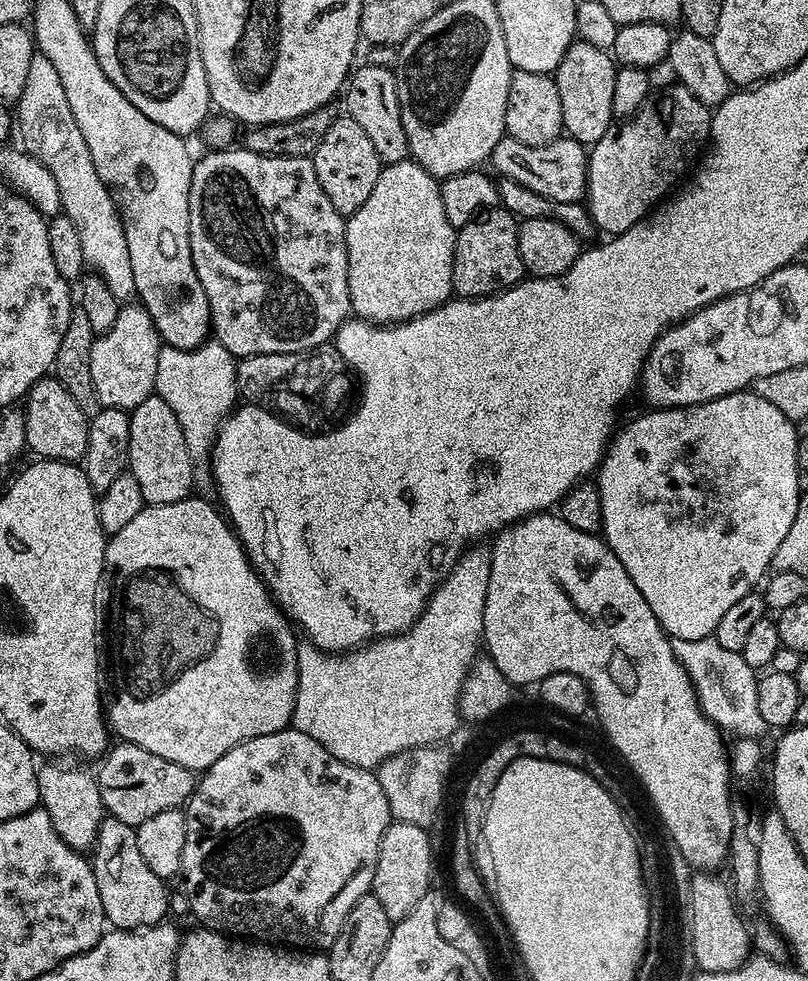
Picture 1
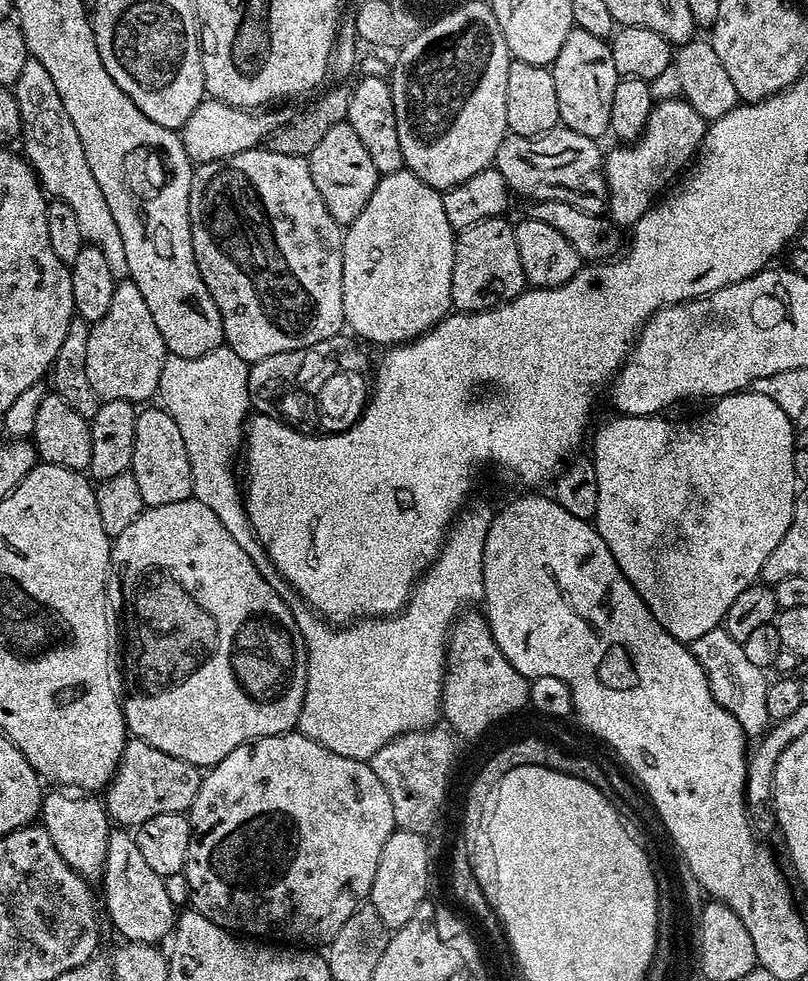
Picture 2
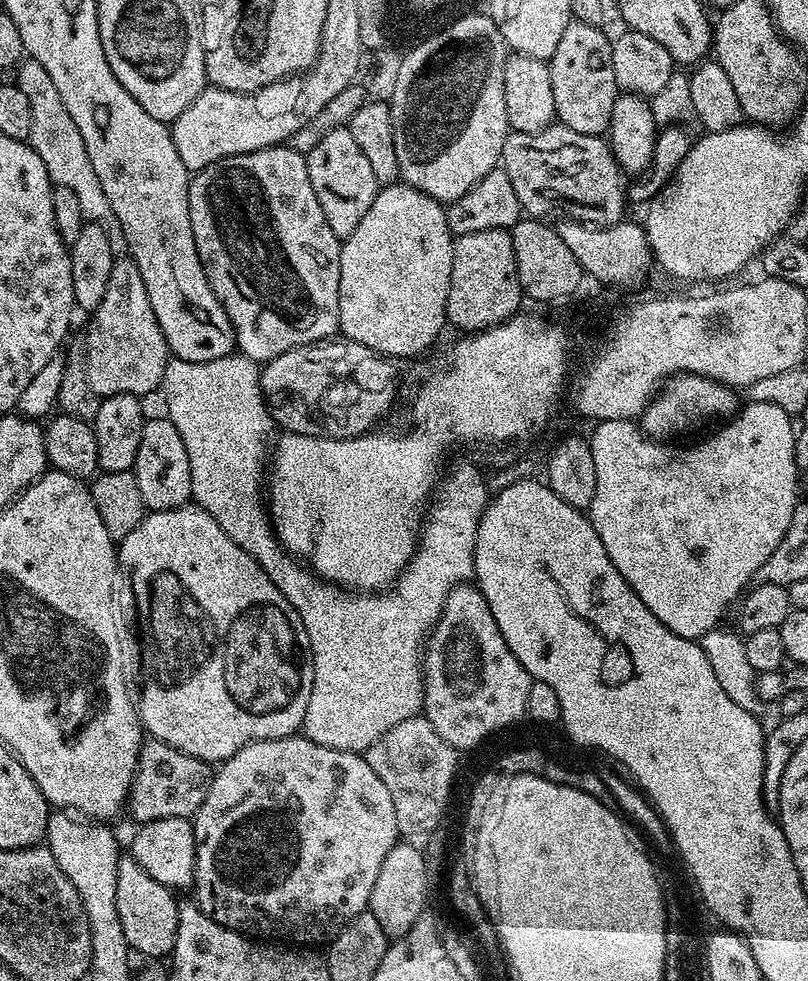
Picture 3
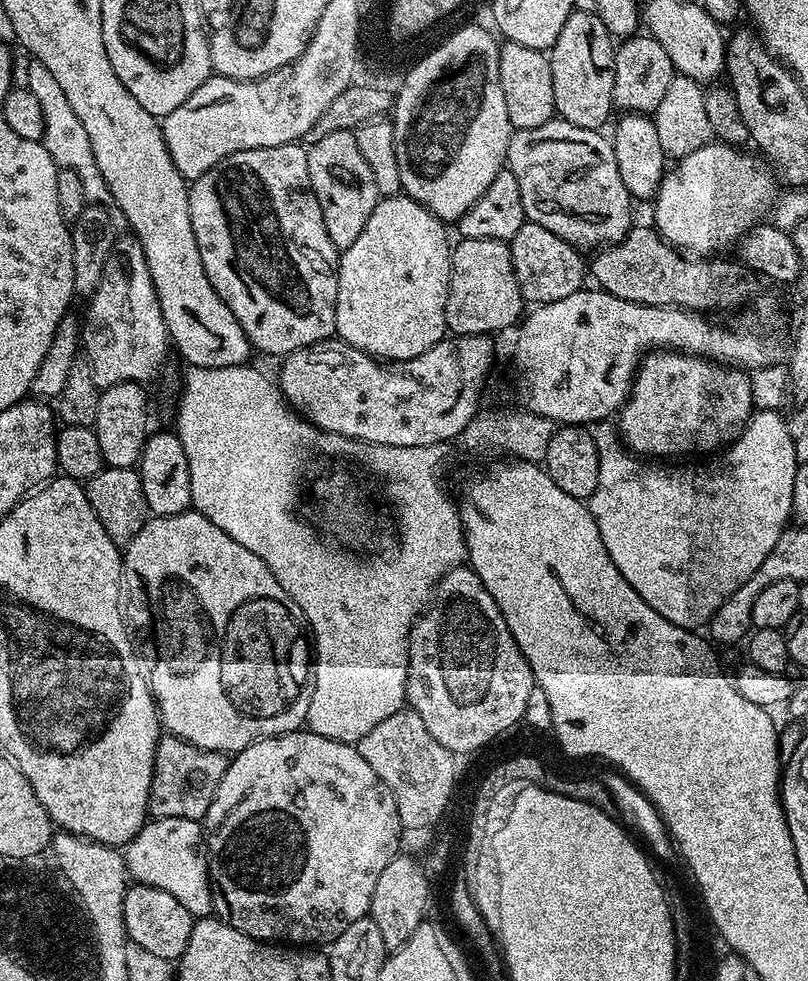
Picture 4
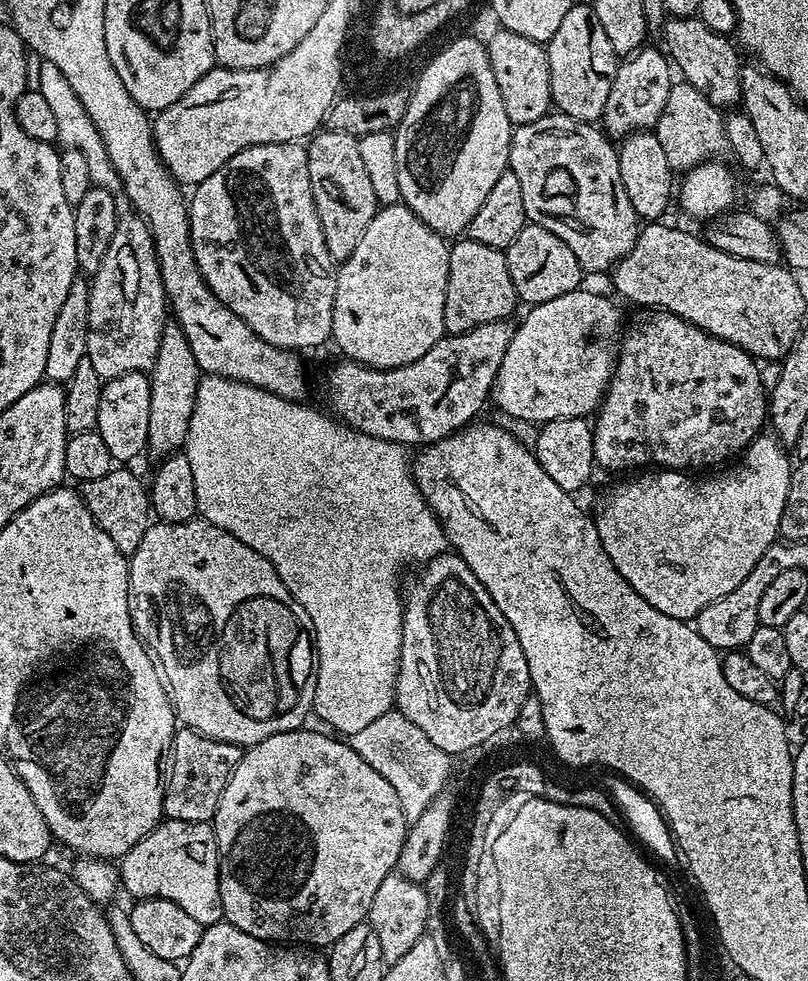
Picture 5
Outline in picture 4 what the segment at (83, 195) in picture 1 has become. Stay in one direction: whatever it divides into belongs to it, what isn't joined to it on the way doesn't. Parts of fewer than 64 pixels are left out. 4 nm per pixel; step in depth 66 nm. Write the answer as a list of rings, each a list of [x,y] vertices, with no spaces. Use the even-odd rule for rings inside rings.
[[[35,62],[29,63],[28,80],[26,86],[38,98],[42,105],[42,118],[44,119],[44,138],[43,146],[54,158],[57,169],[69,168],[82,178],[82,188],[86,190],[86,198],[94,204],[105,206],[112,204],[112,195],[102,178],[102,170],[98,170],[98,162],[94,160],[90,138],[86,138],[86,130],[82,122],[78,122],[78,114],[70,108],[70,102],[66,102],[66,94],[62,94],[62,86],[58,86],[58,81],[54,79],[54,74],[46,70],[46,66]]]

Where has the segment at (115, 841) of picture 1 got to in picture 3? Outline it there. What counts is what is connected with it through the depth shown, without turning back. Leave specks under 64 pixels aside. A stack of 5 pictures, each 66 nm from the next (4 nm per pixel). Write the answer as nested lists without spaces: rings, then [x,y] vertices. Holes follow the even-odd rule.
[[[130,854],[121,855],[118,862],[118,918],[122,918],[122,930],[126,933],[126,942],[133,953],[141,952],[148,958],[164,958],[171,953],[178,934],[178,910],[180,909],[173,889],[162,882],[150,878],[142,866]]]

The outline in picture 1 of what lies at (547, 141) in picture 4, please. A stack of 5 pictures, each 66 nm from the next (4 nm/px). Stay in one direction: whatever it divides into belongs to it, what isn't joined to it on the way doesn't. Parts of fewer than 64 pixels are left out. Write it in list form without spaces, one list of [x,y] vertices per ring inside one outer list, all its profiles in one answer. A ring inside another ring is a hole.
[[[505,134],[494,146],[490,157],[503,179],[513,180],[534,190],[534,194],[550,198],[556,204],[574,204],[585,199],[588,190],[588,152],[585,145],[571,138],[551,140],[542,146],[526,146]]]

